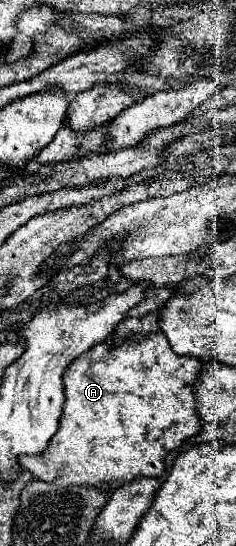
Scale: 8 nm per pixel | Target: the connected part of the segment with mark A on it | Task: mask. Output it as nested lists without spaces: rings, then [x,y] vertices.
[[[161,331],[157,333],[151,333],[143,335],[136,333],[126,338],[121,345],[113,345],[111,339],[103,341],[103,343],[97,343],[95,347],[91,347],[89,351],[85,351],[83,355],[79,355],[63,373],[63,381],[65,381],[65,405],[63,405],[63,415],[59,419],[59,429],[57,433],[53,435],[53,439],[49,441],[47,445],[47,451],[45,453],[39,453],[39,455],[19,455],[19,465],[29,471],[35,479],[41,479],[41,481],[49,481],[49,483],[59,483],[63,487],[67,485],[95,485],[99,489],[117,489],[121,487],[123,483],[129,483],[133,481],[135,477],[161,477],[163,469],[165,469],[165,457],[169,453],[173,453],[175,449],[181,449],[183,447],[183,441],[197,435],[201,431],[201,423],[197,419],[197,409],[195,409],[195,383],[197,383],[197,377],[199,377],[199,371],[201,371],[201,363],[193,357],[183,357],[183,355],[177,355],[173,353],[167,337]]]

